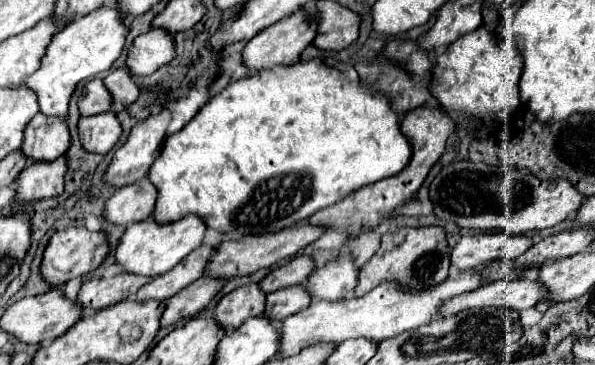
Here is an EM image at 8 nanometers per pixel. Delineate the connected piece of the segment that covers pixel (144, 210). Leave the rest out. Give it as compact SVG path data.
M148 177L138 183L118 187L114 195L106 201L104 217L114 225L130 225L152 217L152 207L156 201L156 187L148 183Z

